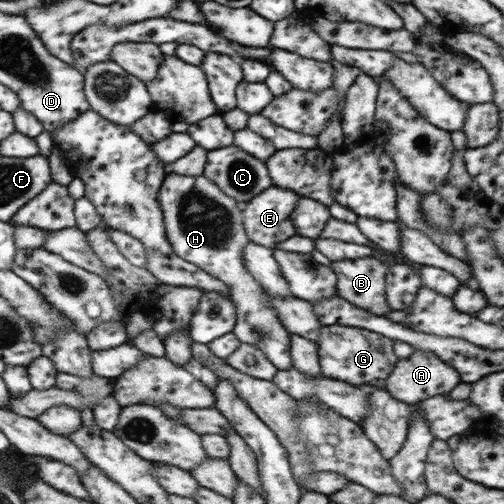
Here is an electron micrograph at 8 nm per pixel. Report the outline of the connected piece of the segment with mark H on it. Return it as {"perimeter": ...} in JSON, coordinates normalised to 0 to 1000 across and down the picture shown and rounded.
{"perimeter":[[[333,345],[325,353],[313,381],[313,405],[327,440],[331,478],[337,478],[343,498],[458,573],[456,593],[470,619],[462,661],[472,675],[510,687],[552,734],[579,724],[573,659],[534,603],[532,581],[484,530],[482,492],[496,476],[482,450],[480,409],[405,349],[381,353],[353,345]]]}

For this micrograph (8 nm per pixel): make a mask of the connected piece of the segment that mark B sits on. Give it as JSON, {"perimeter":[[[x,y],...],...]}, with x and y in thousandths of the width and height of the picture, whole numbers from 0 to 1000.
{"perimeter":[[[734,506],[657,524],[669,550],[669,583],[683,595],[752,629],[778,617],[764,585],[774,530],[762,520]]]}

